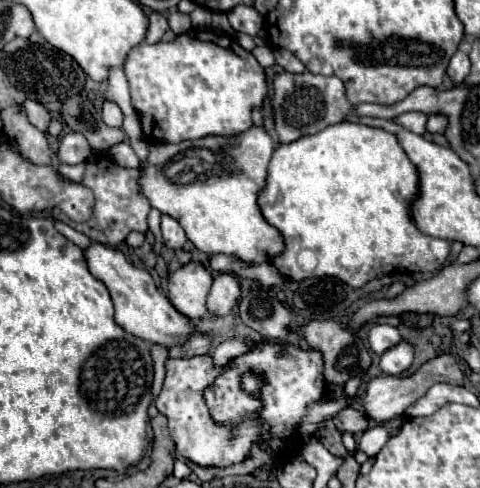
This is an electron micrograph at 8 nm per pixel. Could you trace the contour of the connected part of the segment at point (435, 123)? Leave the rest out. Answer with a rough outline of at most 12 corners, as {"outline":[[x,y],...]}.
{"outline":[[432,114],[428,118],[428,132],[444,132],[448,116]]}

